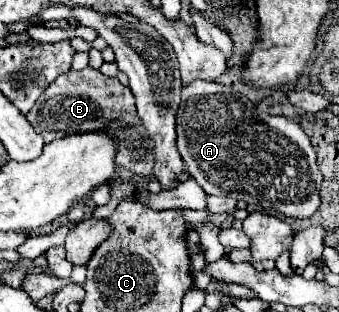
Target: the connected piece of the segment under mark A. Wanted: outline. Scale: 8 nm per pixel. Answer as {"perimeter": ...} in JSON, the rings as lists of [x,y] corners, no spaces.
{"perimeter":[[[195,80],[183,86],[181,106],[177,110],[177,148],[187,166],[185,170],[195,178],[205,194],[231,196],[233,200],[257,204],[265,210],[283,212],[285,216],[295,218],[307,218],[319,208],[319,188],[323,176],[317,168],[315,150],[309,142],[309,136],[297,122],[285,116],[261,112],[231,86],[205,80]]]}

